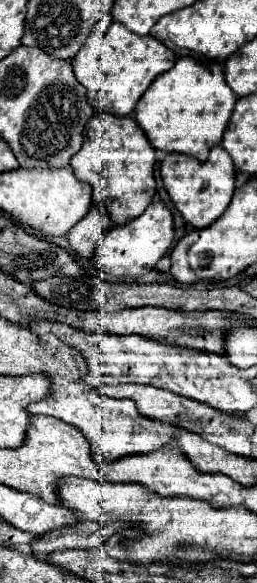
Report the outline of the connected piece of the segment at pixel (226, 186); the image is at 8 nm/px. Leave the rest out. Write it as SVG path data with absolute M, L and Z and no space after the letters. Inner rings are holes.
M218 144L210 150L206 162L198 162L198 158L190 158L186 154L170 152L160 164L160 176L182 218L194 228L206 228L206 224L212 224L228 208L234 194L236 168L230 154Z

